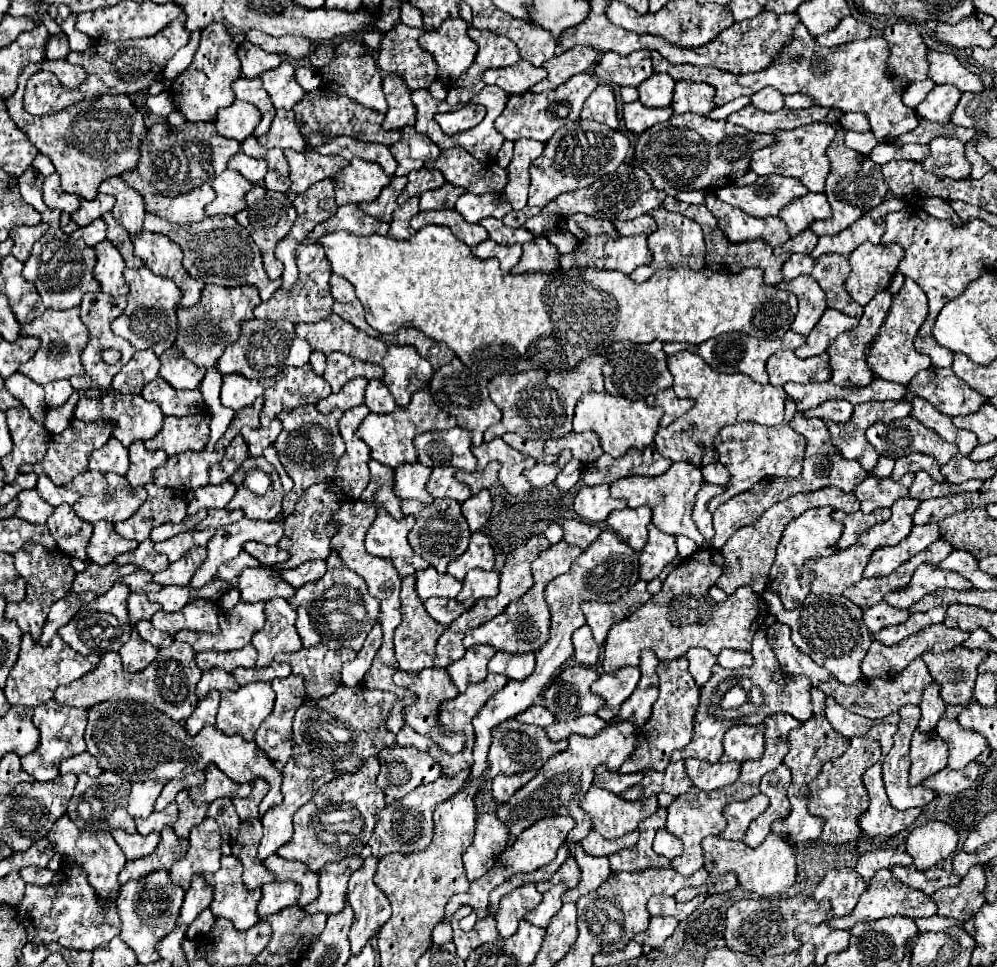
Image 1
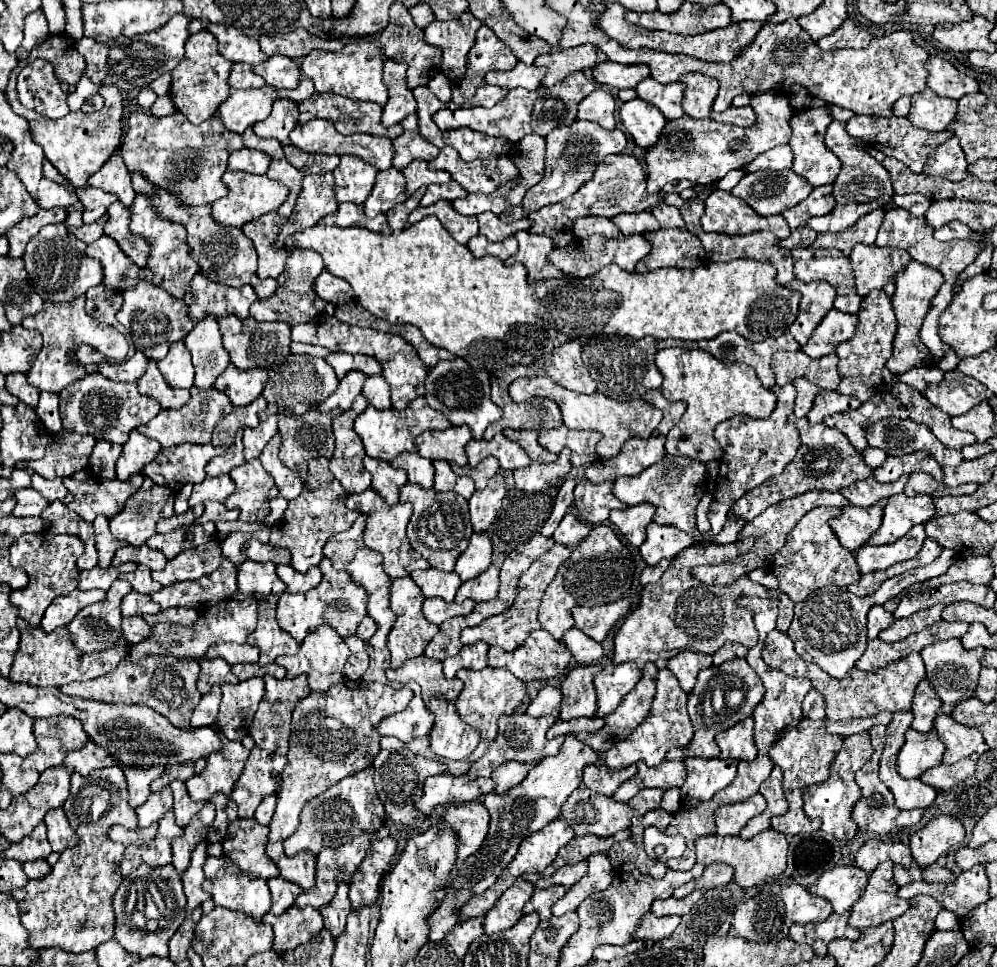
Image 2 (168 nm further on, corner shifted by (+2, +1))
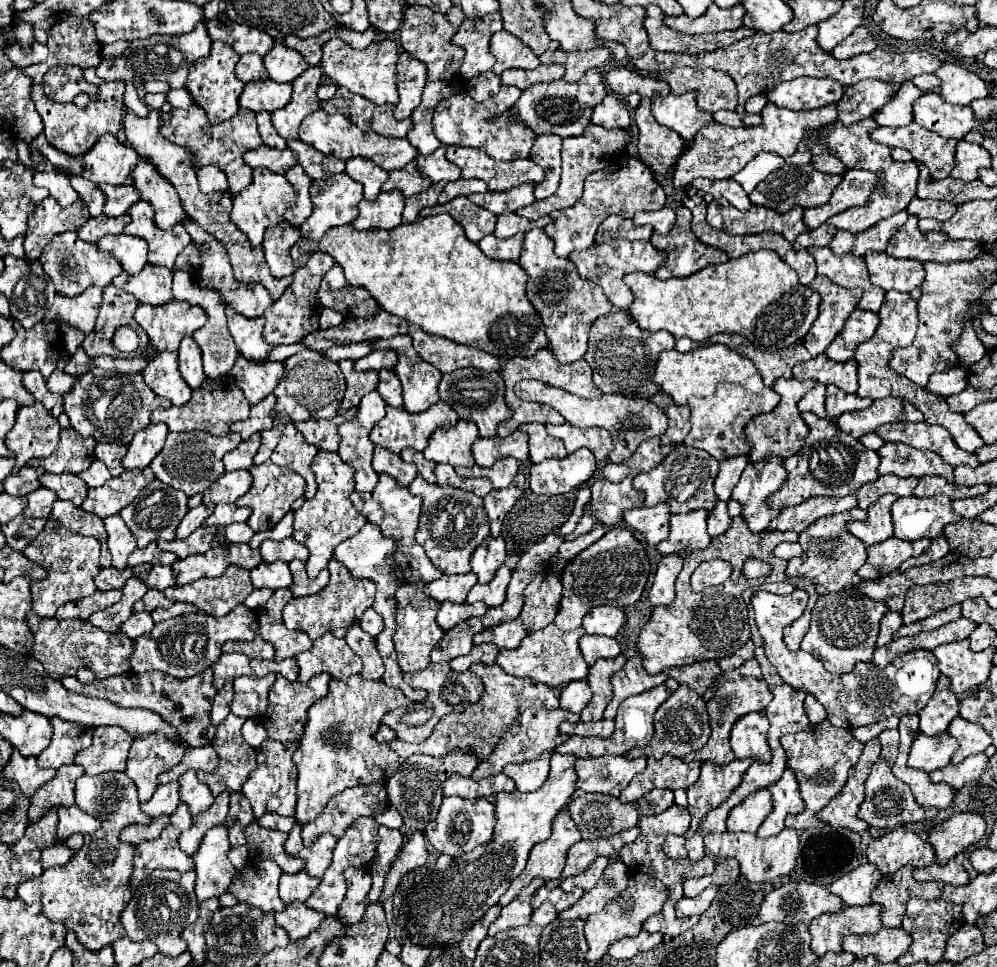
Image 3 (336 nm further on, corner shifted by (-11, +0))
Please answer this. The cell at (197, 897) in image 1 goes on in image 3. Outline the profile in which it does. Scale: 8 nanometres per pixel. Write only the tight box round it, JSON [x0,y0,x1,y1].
[195,825,235,901]

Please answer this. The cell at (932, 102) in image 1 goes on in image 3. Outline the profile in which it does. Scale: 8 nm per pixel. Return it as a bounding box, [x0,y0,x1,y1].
[913,93,973,139]

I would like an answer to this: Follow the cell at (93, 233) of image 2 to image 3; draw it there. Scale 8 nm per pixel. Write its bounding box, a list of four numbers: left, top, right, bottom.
[79,215,131,243]

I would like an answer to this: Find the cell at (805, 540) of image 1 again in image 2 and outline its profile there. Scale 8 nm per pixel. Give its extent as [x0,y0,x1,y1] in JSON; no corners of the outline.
[771,508,860,602]

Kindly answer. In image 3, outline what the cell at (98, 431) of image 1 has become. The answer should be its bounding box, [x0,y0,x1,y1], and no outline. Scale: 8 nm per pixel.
[41,429,95,473]

